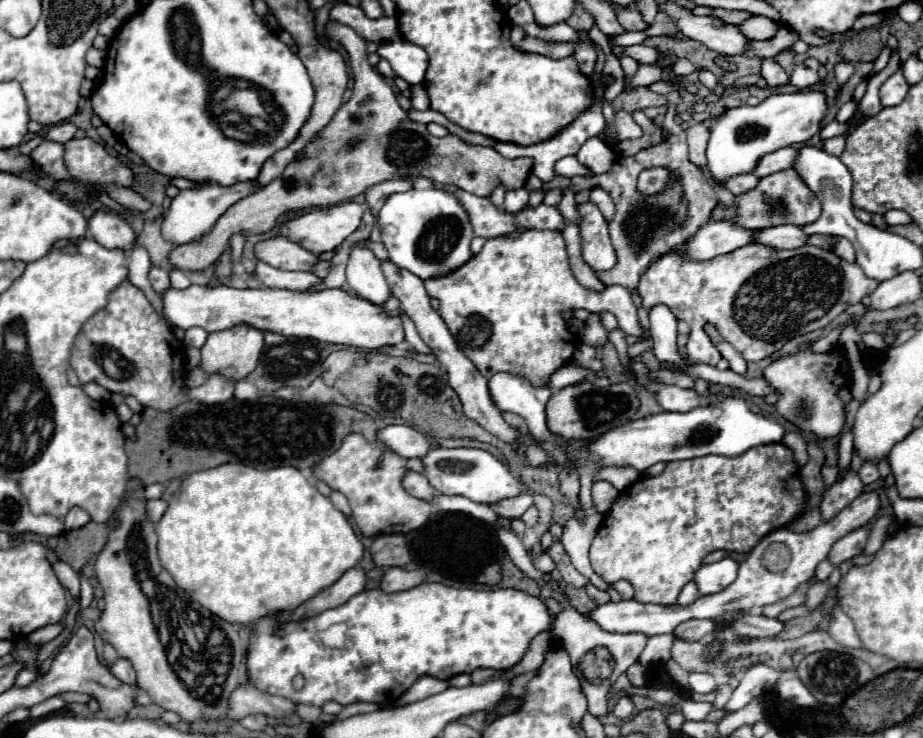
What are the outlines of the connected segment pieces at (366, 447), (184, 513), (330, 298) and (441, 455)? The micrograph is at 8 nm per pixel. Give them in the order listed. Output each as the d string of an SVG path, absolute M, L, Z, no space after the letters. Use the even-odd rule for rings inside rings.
M348 434L342 446L312 466L312 476L326 482L332 490L342 492L350 506L352 518L364 536L376 534L406 534L422 528L434 514L434 506L408 494L402 486L402 478L408 474L406 458L380 442L368 442L362 434Z
M222 464L222 466L216 466L214 470L202 470L202 472L194 472L194 474L186 476L180 486L182 488L172 496L164 516L156 524L160 564L164 570L168 570L172 574L172 578L178 582L178 586L182 586L182 590L186 590L202 608L210 610L212 614L218 614L226 622L250 624L250 622L262 618L262 614L266 614L266 610L294 610L302 602L306 602L312 596L316 596L318 592L322 592L324 588L332 586L346 570L354 568L364 554L364 546L362 546L360 538L356 536L354 528L350 526L350 522L346 520L346 516L340 510L336 510L332 506L332 502L326 496L322 496L318 492L318 488L314 484L310 484L306 480L306 476L294 466L278 466L274 470L256 470L252 466L242 466L242 464Z
M190 284L184 290L166 288L162 296L164 320L178 328L200 326L206 332L226 330L238 322L250 322L258 330L270 330L284 336L314 338L330 344L344 344L354 348L376 350L390 344L400 344L404 340L404 328L400 318L388 316L380 306L362 300L346 290L320 290L320 292L292 292L292 290L238 290L224 284Z
M434 448L424 462L424 472L426 478L430 478L430 484L446 496L464 496L472 502L482 502L482 504L494 504L504 498L520 496L524 494L522 480L518 474L508 470L508 466L498 460L494 454L486 450L476 450L476 448Z

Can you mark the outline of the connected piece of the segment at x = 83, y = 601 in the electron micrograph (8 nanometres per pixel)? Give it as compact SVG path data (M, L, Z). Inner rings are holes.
M80 572L80 608L88 608L92 598L94 598L94 590L92 590L88 578Z

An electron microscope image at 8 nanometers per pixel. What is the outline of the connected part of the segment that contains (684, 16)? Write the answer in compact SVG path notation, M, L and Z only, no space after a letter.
M672 2L662 4L660 10L664 10L678 22L680 32L686 38L698 40L718 54L742 56L750 46L750 38L736 24L726 24L718 18L708 16L694 16L688 8L682 8Z

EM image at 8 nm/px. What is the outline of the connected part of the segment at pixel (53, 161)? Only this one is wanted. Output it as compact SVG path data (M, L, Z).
M42 140L30 154L38 166L42 166L42 176L52 176L56 180L66 180L70 182L72 176L68 174L64 166L64 144L52 142L52 140Z

